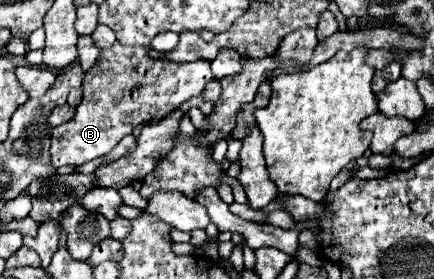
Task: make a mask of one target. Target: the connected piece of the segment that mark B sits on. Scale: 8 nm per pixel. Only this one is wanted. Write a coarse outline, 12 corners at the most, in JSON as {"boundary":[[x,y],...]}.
{"boundary":[[100,52],[76,116],[52,130],[54,168],[108,154],[138,124],[200,96],[208,60]]}

